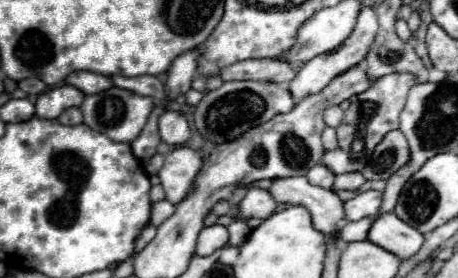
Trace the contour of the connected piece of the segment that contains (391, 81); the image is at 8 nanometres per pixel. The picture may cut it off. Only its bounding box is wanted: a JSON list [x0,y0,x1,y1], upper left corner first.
[322,73,416,175]

